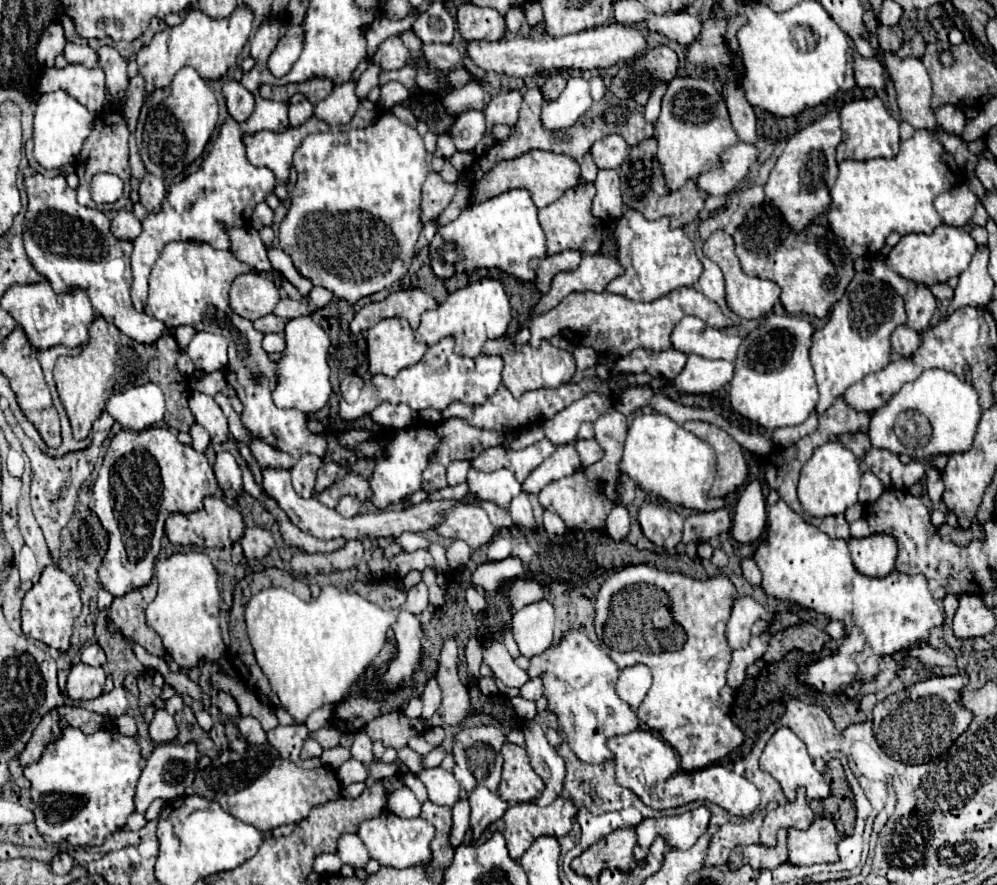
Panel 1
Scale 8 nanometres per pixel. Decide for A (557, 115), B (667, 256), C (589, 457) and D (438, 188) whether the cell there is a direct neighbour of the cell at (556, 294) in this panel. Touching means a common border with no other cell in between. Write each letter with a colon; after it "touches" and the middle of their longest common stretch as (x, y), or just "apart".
A: apart
B: touches (618, 275)
C: apart
D: apart

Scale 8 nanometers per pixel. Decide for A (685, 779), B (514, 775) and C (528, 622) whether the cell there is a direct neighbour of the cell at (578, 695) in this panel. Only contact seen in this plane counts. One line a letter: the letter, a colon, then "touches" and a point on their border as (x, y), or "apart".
A: touches (618, 735)
B: apart
C: touches (540, 653)

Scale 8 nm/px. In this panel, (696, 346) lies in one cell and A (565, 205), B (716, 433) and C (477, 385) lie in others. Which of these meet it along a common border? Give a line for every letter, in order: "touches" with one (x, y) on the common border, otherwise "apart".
A: apart
B: apart
C: apart

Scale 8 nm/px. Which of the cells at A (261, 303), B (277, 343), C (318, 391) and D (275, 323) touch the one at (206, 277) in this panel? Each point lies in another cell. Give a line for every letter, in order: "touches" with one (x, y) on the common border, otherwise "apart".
A: touches (228, 298)
B: touches (263, 346)
C: touches (275, 390)
D: touches (257, 329)

